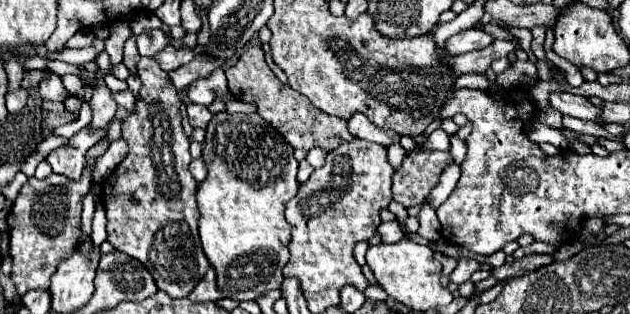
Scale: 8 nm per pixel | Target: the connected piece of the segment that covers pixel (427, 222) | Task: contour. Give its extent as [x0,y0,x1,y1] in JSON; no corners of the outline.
[417,200,441,242]

